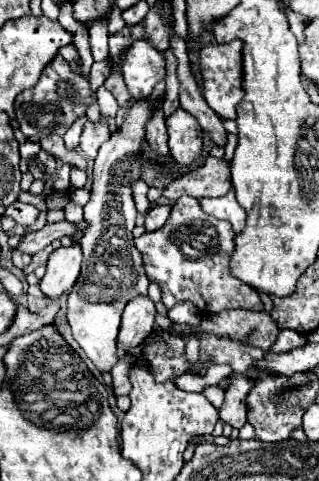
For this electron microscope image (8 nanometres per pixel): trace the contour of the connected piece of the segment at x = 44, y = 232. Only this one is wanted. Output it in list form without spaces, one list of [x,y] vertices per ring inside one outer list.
[[[56,222],[56,224],[46,224],[42,230],[36,232],[28,232],[20,238],[20,244],[16,250],[22,250],[26,254],[36,254],[42,248],[46,248],[52,240],[62,238],[62,236],[70,236],[76,242],[76,230],[84,230],[84,222],[80,224],[72,224],[72,222]]]

